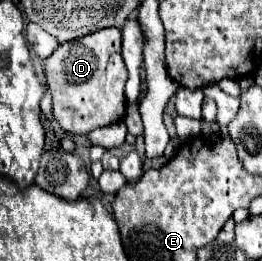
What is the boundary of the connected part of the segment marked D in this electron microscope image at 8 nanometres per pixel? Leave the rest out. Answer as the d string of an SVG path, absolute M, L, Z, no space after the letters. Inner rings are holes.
M101 29L85 37L77 37L73 41L61 43L51 57L45 59L43 65L45 83L53 97L53 113L59 125L69 135L87 135L93 129L107 127L113 123L119 123L125 119L125 81L127 81L127 69L121 61L121 31L119 29Z

